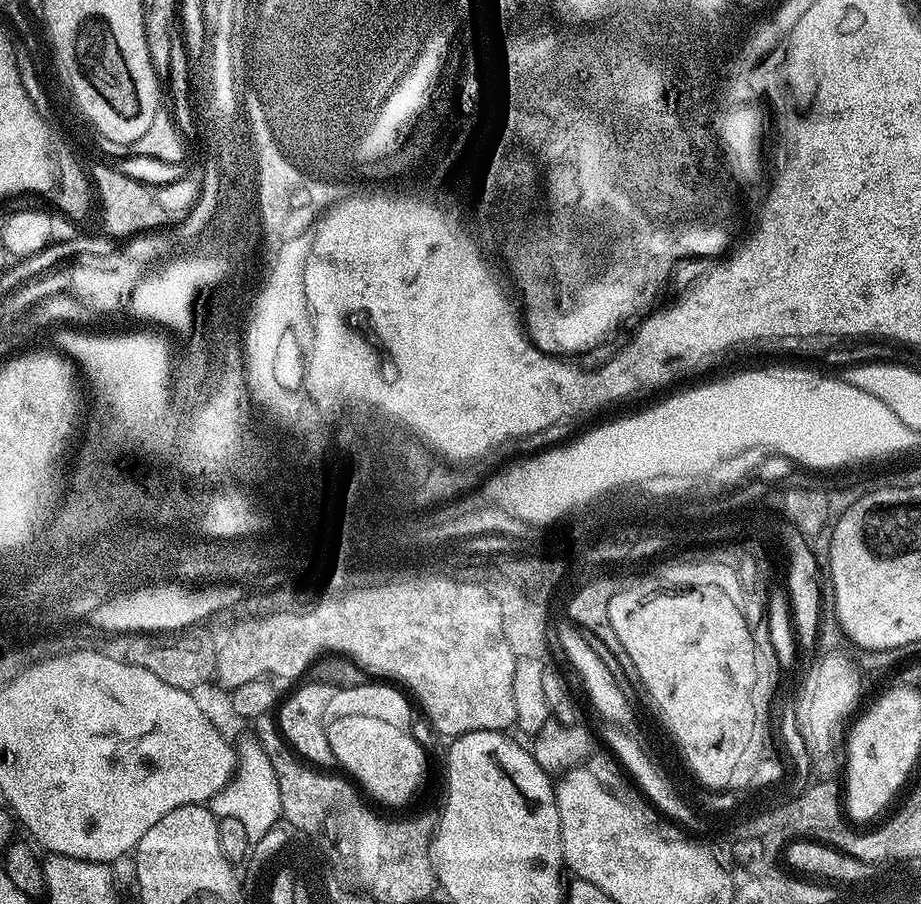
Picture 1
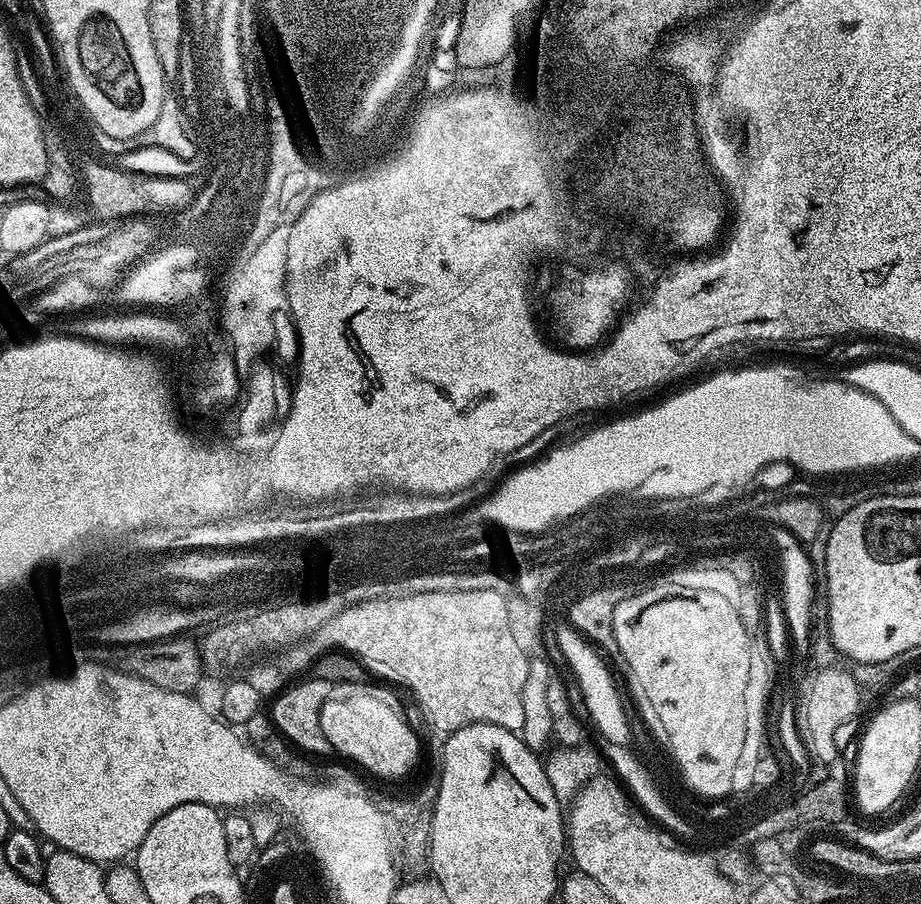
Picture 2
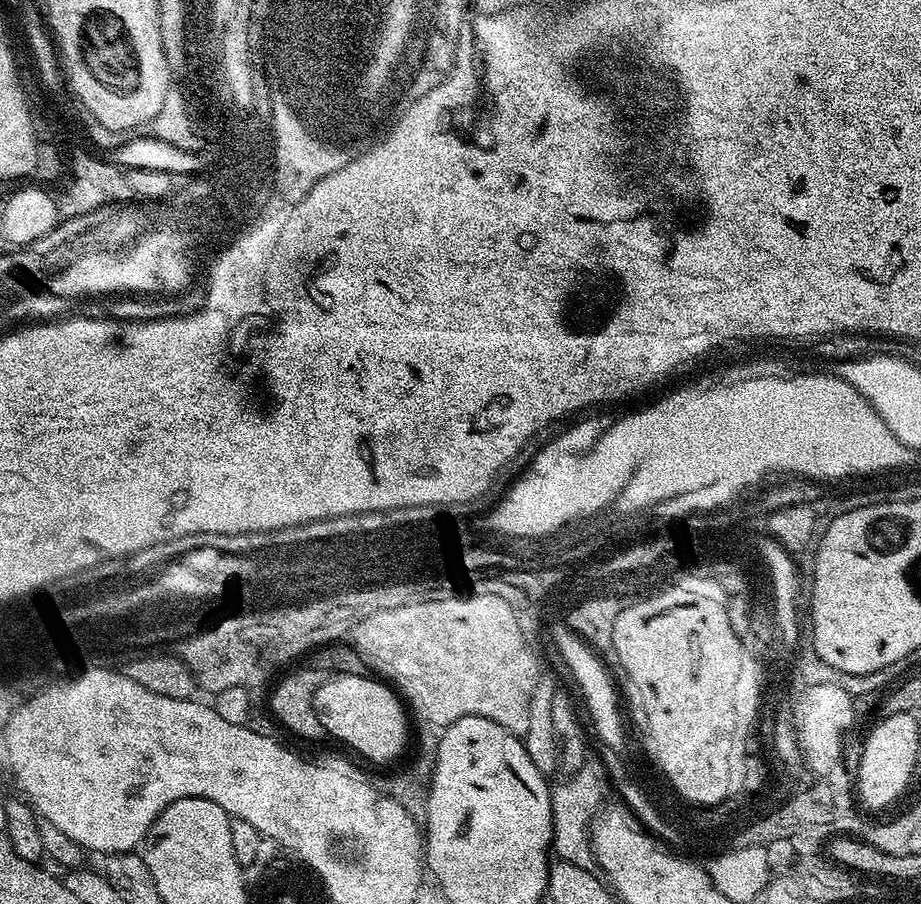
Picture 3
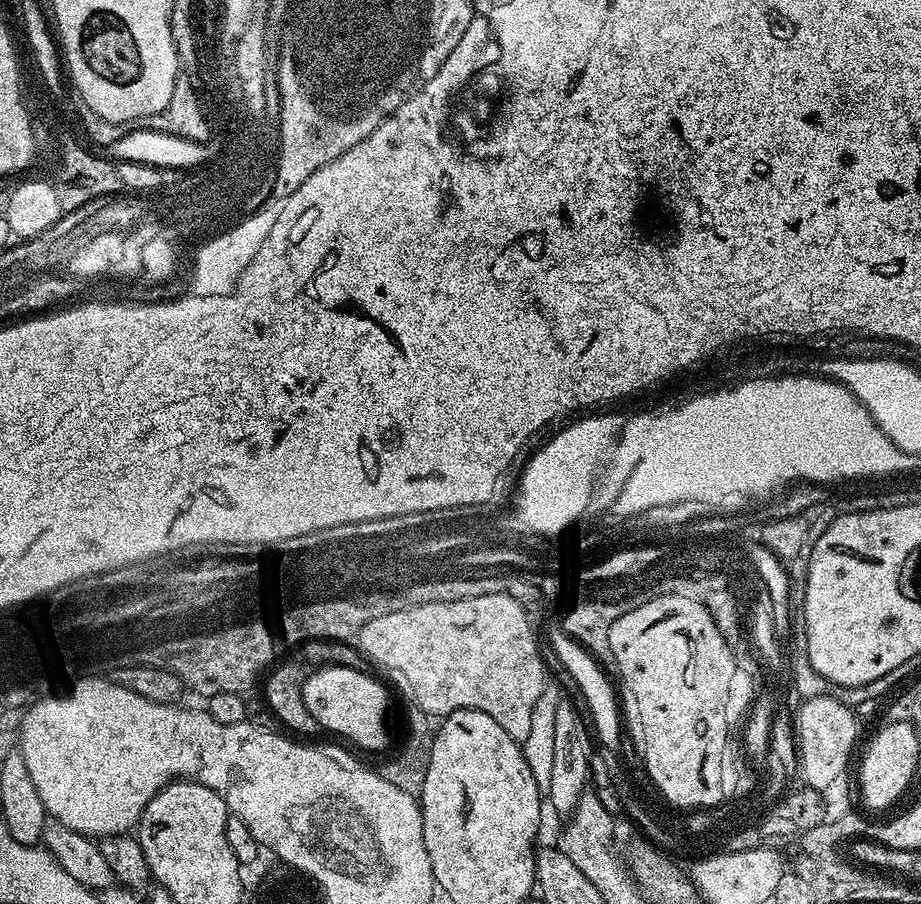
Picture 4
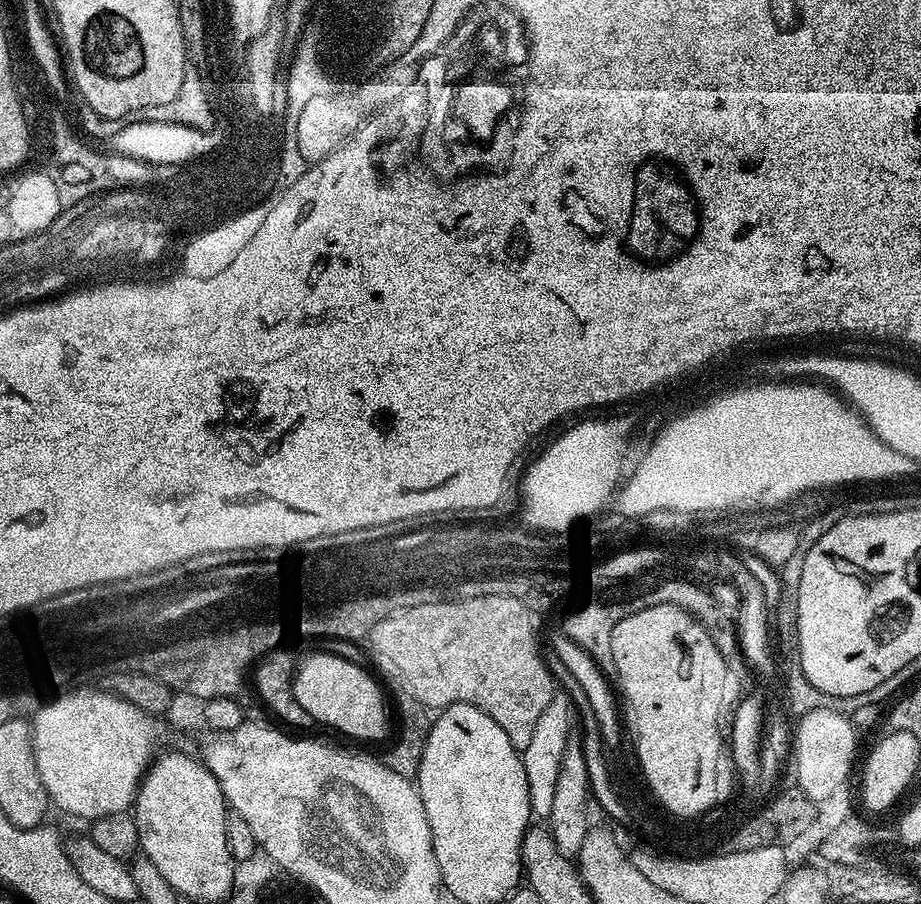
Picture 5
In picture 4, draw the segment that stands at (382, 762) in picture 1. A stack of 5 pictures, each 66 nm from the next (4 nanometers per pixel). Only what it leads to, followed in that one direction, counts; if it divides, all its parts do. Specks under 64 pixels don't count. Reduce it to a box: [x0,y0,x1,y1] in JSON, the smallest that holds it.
[300,666,389,752]

